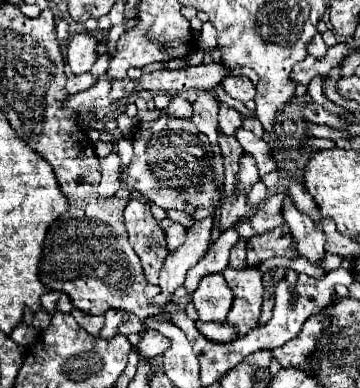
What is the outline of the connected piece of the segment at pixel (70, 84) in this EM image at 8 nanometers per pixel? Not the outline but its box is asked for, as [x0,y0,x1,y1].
[65,72,95,94]

